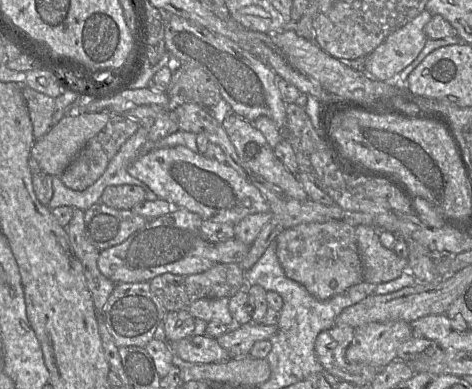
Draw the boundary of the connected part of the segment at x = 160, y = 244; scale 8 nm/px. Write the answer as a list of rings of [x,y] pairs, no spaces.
[[[178,208],[154,220],[151,220],[143,228],[130,235],[124,242],[111,248],[102,250],[98,259],[98,268],[101,273],[117,283],[149,282],[156,276],[164,273],[188,276],[205,272],[218,263],[218,254],[215,245],[204,240],[200,233],[203,219],[196,213],[185,208]]]

